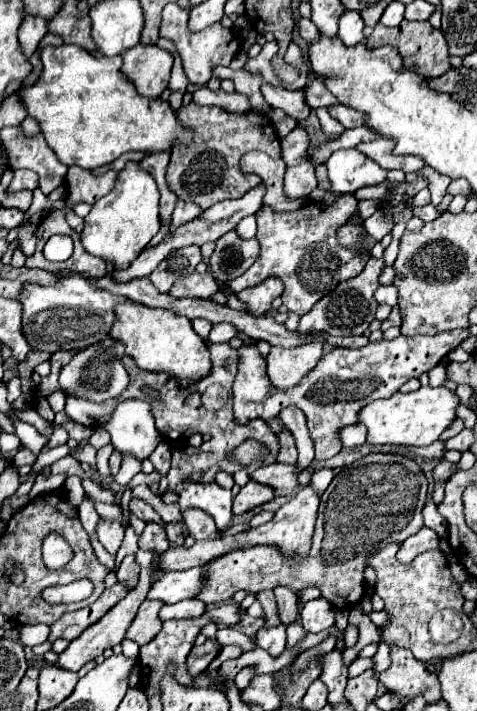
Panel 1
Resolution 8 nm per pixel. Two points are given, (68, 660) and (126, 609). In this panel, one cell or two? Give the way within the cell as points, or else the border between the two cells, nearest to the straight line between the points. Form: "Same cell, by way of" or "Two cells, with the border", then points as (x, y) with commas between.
Same cell, by way of (77, 657)

